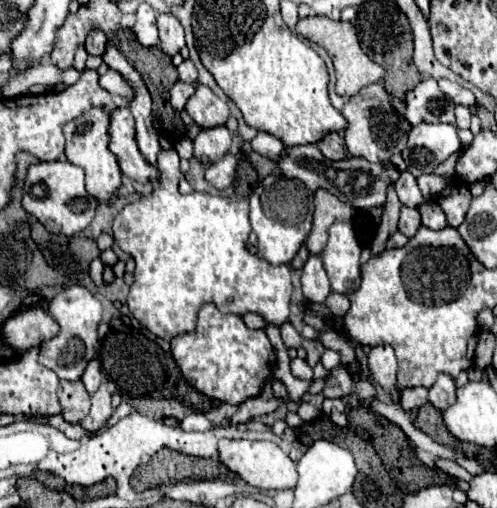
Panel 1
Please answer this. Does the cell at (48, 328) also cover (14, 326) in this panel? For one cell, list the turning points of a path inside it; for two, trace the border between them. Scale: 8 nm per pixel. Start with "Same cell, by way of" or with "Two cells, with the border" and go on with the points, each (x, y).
Same cell, by way of (31, 319)

